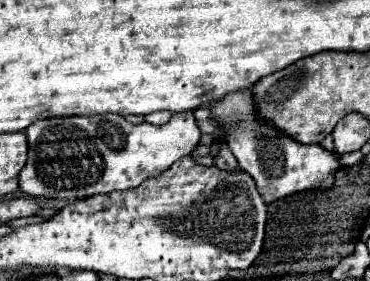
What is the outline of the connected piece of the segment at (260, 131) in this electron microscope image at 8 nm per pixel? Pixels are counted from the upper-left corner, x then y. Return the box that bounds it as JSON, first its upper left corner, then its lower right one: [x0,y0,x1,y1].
[212,90,340,204]

